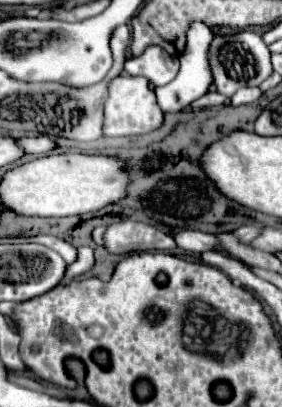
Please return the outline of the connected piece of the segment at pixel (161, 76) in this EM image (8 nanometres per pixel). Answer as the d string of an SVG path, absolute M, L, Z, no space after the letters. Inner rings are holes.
M162 46L146 48L138 58L128 58L124 70L130 76L144 76L152 86L164 86L178 74L178 58L170 56Z

